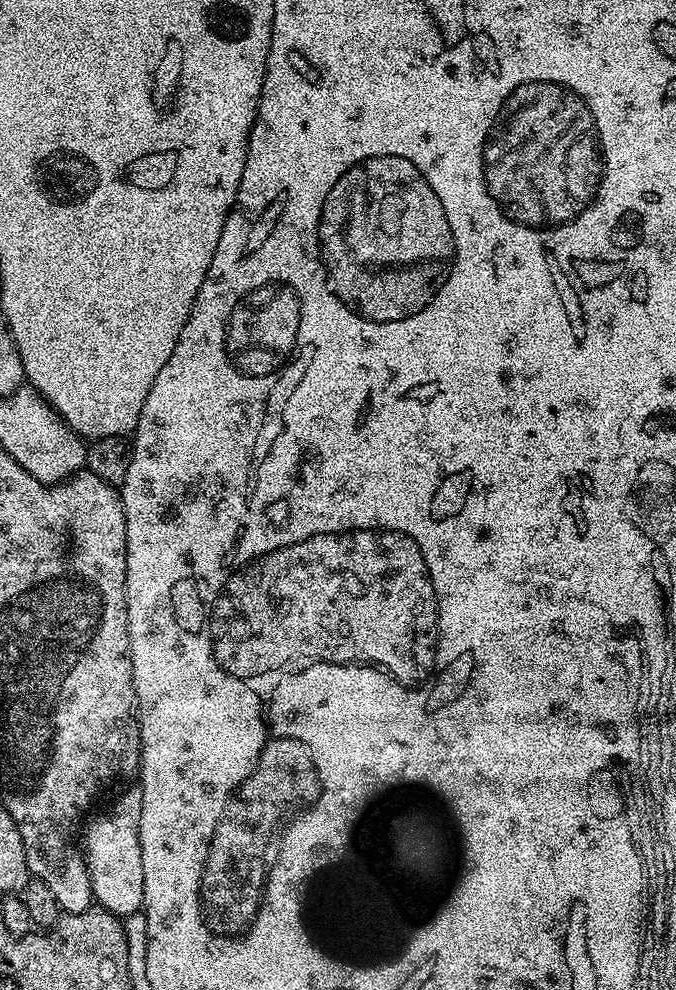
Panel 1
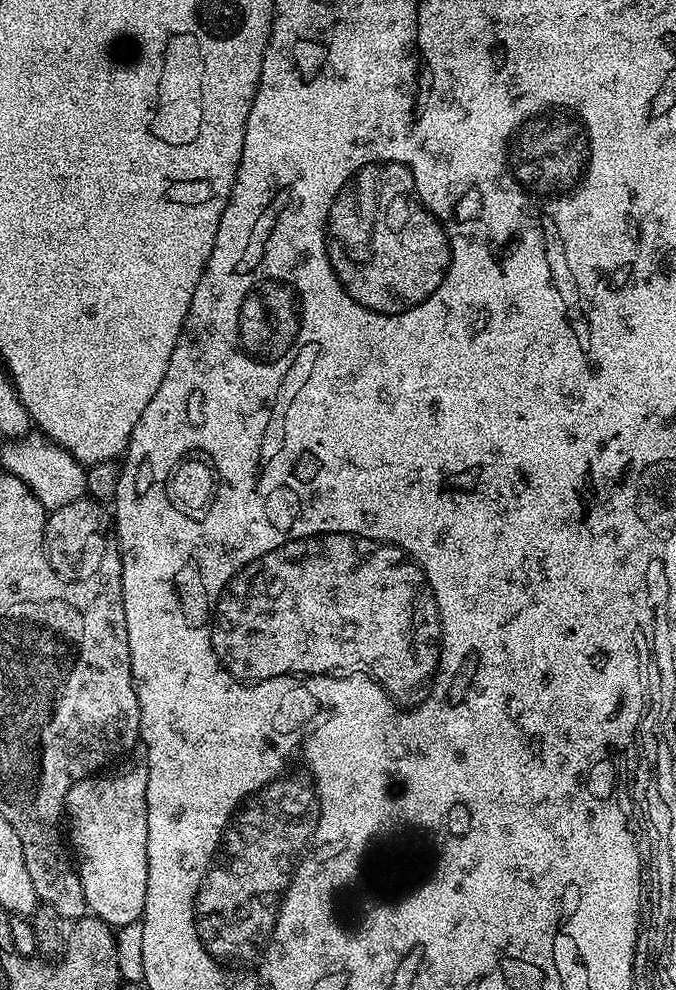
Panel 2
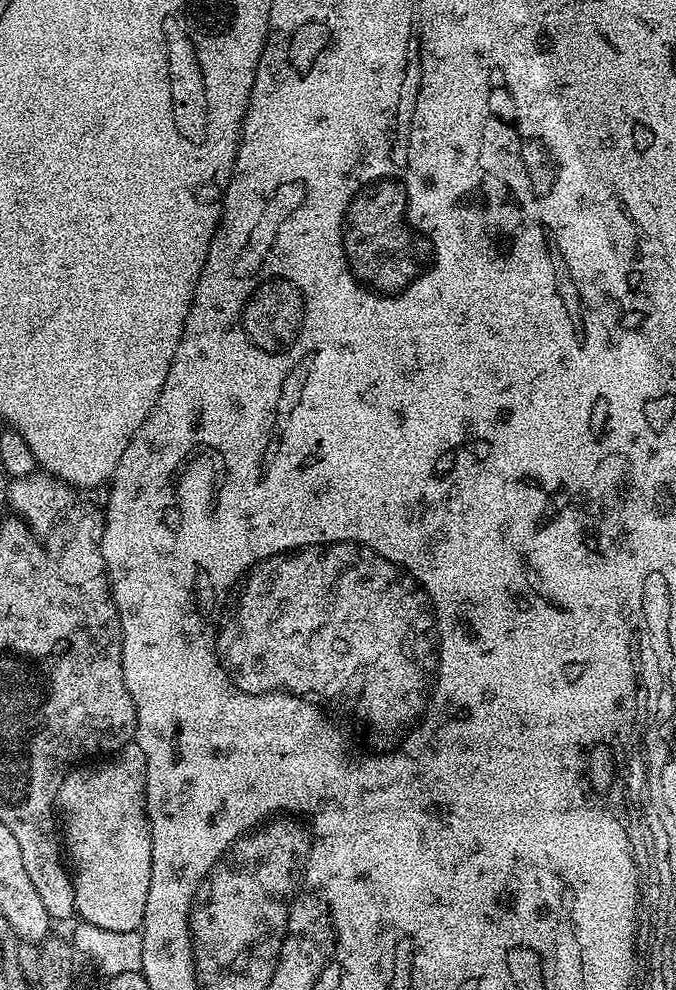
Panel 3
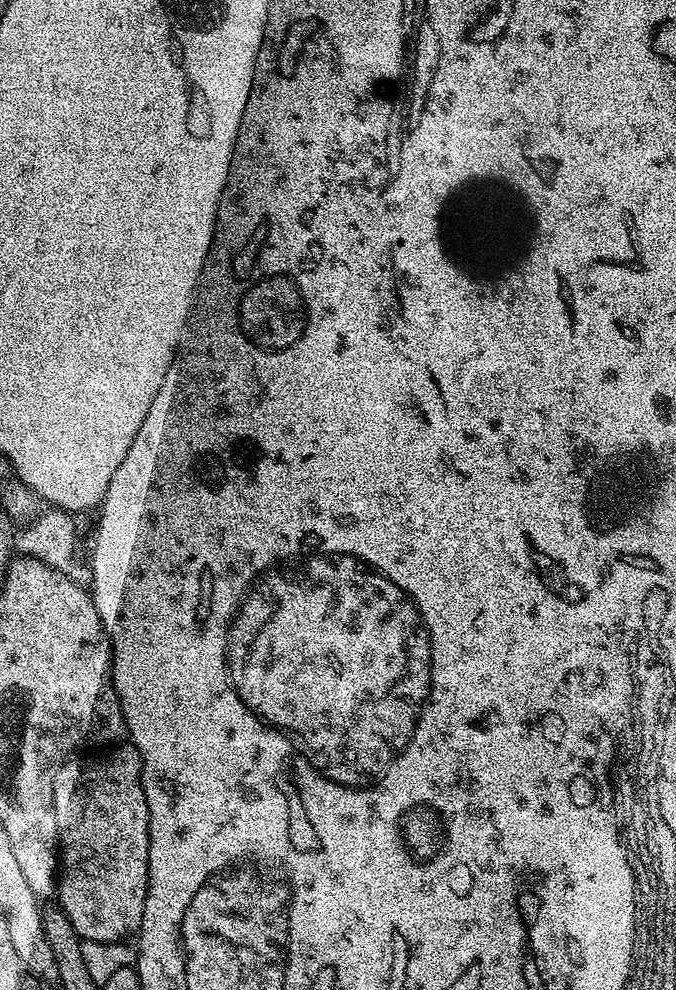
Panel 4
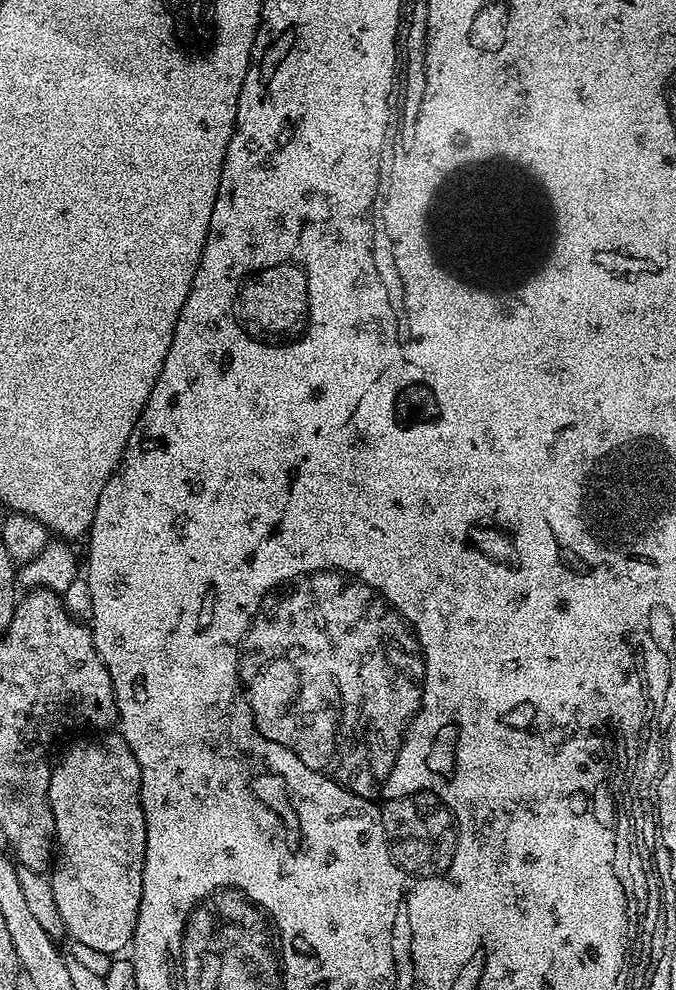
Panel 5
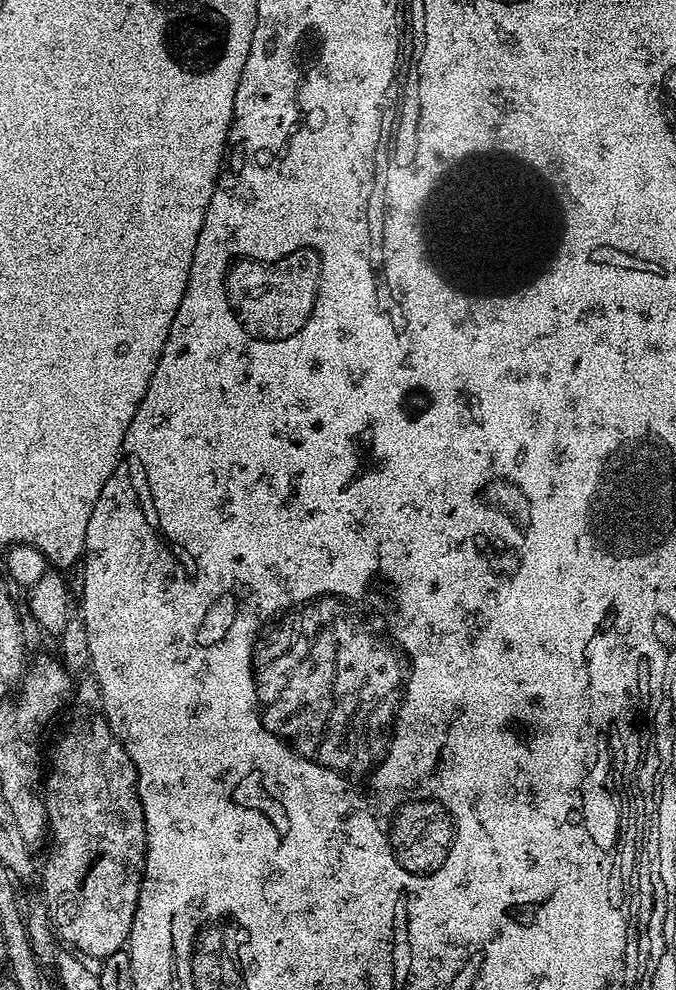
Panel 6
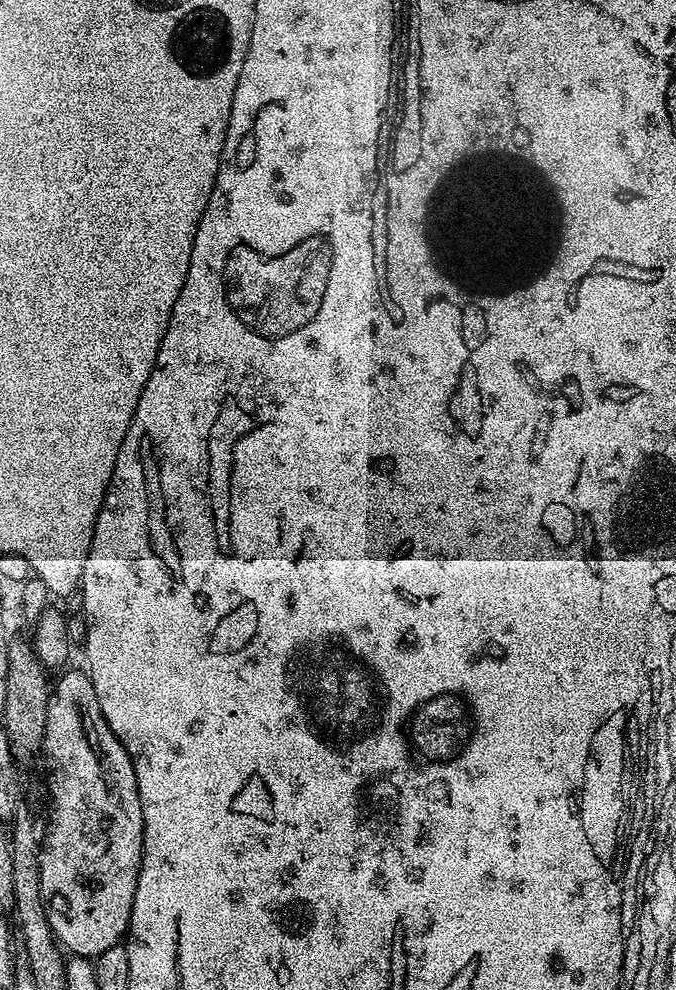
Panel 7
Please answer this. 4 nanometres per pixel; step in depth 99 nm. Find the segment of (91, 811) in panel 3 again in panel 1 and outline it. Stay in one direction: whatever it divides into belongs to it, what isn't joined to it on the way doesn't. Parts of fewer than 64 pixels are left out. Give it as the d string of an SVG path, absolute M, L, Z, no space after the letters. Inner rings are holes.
M132 789L113 806L112 812L96 816L82 832L82 851L88 862L95 903L115 916L131 916L144 902L142 846L140 845L140 790Z

